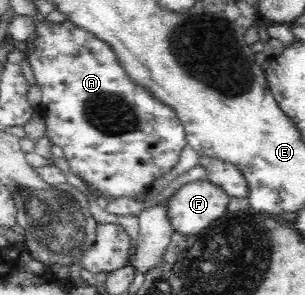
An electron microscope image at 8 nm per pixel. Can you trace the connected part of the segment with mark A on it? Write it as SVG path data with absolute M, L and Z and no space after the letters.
M69 20L59 24L44 21L36 27L37 45L28 57L36 84L42 91L45 137L59 145L73 175L93 186L100 197L137 197L149 189L155 179L163 177L179 161L186 143L184 125L172 108L153 98L150 91L129 79L113 49L95 35L73 26Z

